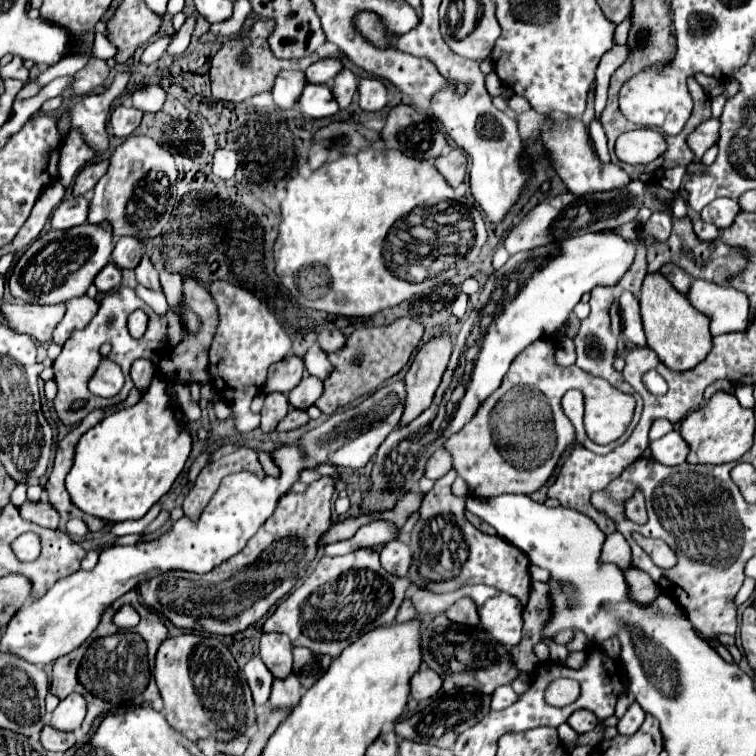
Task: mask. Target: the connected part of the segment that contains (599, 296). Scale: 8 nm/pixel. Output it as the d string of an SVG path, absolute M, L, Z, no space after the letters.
M640 252L640 256L636 256L636 264L632 264L632 268L624 274L624 278L620 280L620 284L616 288L594 288L590 292L590 306L592 306L592 312L586 320L582 320L582 326L580 326L580 332L578 336L574 338L574 344L576 344L576 352L578 352L578 360L576 364L580 368L584 368L588 374L592 376L600 376L604 380L608 380L614 388L626 392L626 394L632 394L638 402L638 414L642 412L642 398L640 394L634 392L634 388L624 382L624 378L620 376L620 372L616 372L612 368L612 362L614 362L614 356L616 356L616 342L618 342L618 336L622 332L622 324L620 324L620 306L618 306L618 298L624 290L630 290L630 292L640 292L640 286L642 286L642 280L646 276L646 254Z

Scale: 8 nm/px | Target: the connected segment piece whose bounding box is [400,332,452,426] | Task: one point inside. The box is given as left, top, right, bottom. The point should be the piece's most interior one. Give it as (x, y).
(424, 376)

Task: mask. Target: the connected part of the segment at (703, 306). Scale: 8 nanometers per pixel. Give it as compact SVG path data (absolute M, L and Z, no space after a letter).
M696 278L686 296L696 310L712 320L712 336L748 328L748 296L744 292Z

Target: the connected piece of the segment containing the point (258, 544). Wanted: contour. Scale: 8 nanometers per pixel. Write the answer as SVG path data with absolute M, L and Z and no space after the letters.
M324 476L310 484L304 494L290 492L284 496L274 516L264 522L252 540L248 540L246 548L212 572L168 572L156 576L156 580L146 580L138 588L146 606L164 614L174 626L190 632L206 630L212 634L236 634L246 630L268 614L268 610L306 576L310 562L316 558L318 540L330 528L334 484L336 482L330 476Z

